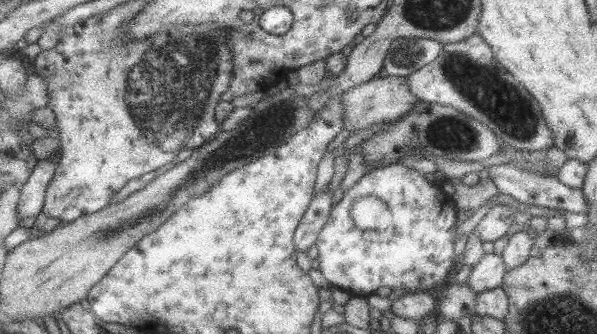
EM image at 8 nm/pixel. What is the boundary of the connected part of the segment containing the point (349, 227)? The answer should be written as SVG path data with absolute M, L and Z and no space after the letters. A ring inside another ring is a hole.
M395 161L364 170L359 179L342 194L343 198L331 207L314 245L319 252L316 258L319 262L319 273L328 284L350 295L366 297L380 287L387 287L391 292L405 290L409 294L427 292L443 282L447 270L454 265L456 259L453 243L458 212L449 190L443 184L427 182L416 170ZM367 195L374 195L391 213L390 223L383 231L361 231L353 225L349 215L351 205Z

